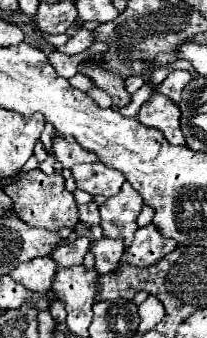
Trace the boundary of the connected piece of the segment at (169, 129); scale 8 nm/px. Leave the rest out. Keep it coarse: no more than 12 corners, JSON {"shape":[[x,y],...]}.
{"shape":[[155,91],[137,121],[159,129],[171,145],[185,145],[179,107]]}

